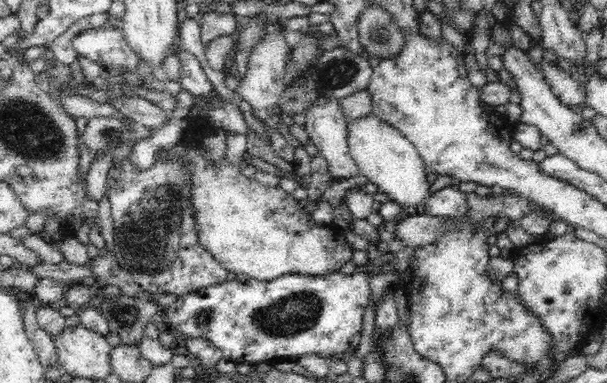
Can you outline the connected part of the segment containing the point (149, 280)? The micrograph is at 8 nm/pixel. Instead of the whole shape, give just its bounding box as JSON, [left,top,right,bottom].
[106,155,227,296]

